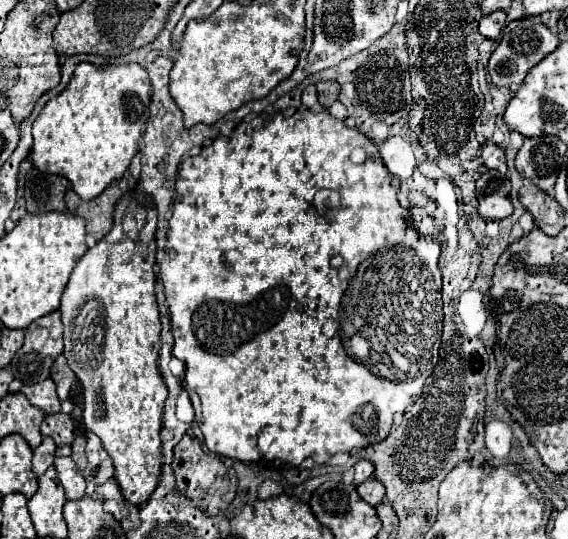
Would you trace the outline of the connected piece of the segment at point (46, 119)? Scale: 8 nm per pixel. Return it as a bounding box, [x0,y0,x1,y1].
[31,62,151,200]

